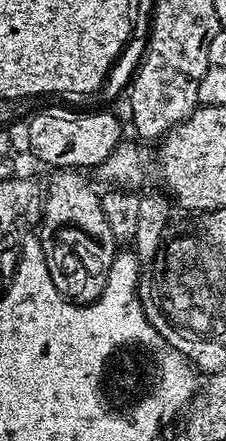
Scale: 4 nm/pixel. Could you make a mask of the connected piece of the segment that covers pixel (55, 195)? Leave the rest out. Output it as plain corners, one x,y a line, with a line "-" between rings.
56,170
51,173
52,181
46,184
46,195
42,200
42,223
38,243
46,254
46,270
50,270
50,278
54,286
63,296
76,304
92,304
102,294
109,276
112,274
112,259
118,251
118,241
110,230
110,222
106,222
106,214
102,214
100,205
101,193
95,192
81,173
76,170

